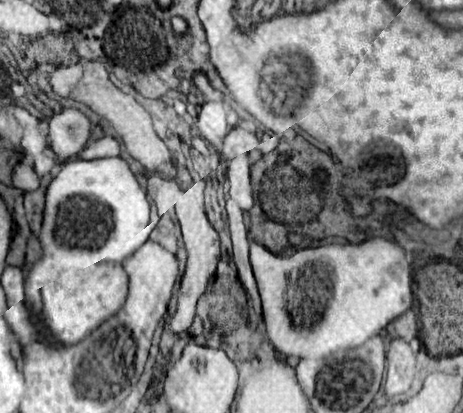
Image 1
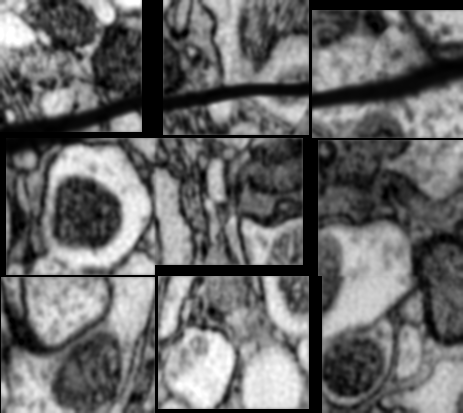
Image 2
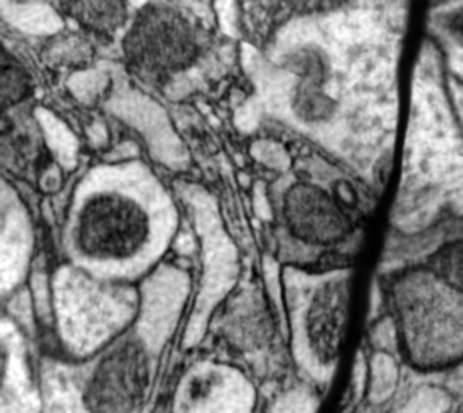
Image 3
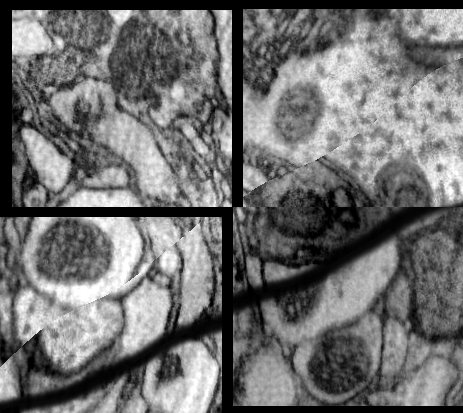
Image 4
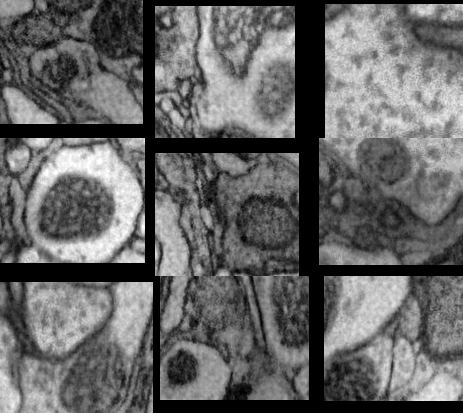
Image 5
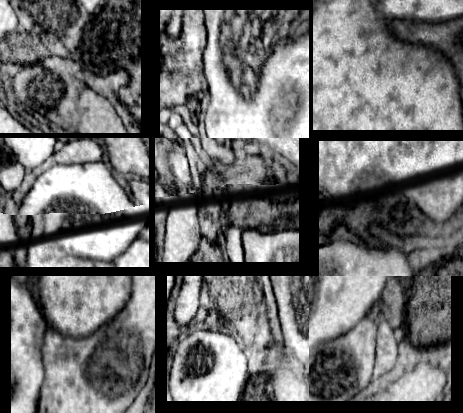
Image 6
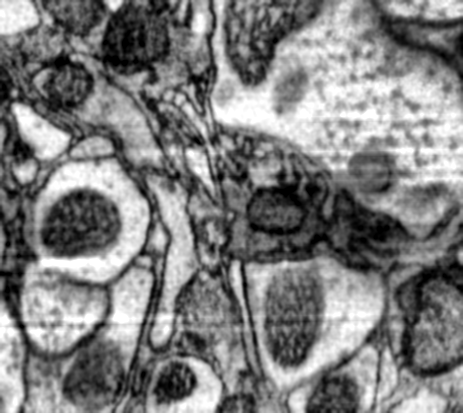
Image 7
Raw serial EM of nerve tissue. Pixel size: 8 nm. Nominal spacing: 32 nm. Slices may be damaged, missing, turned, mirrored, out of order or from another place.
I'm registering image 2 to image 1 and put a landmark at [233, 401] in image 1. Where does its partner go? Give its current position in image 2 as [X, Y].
[233, 380]

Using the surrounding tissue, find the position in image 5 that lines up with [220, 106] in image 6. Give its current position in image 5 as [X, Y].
[212, 90]

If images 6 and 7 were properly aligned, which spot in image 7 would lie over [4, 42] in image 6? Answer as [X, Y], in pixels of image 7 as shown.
[29, 39]

